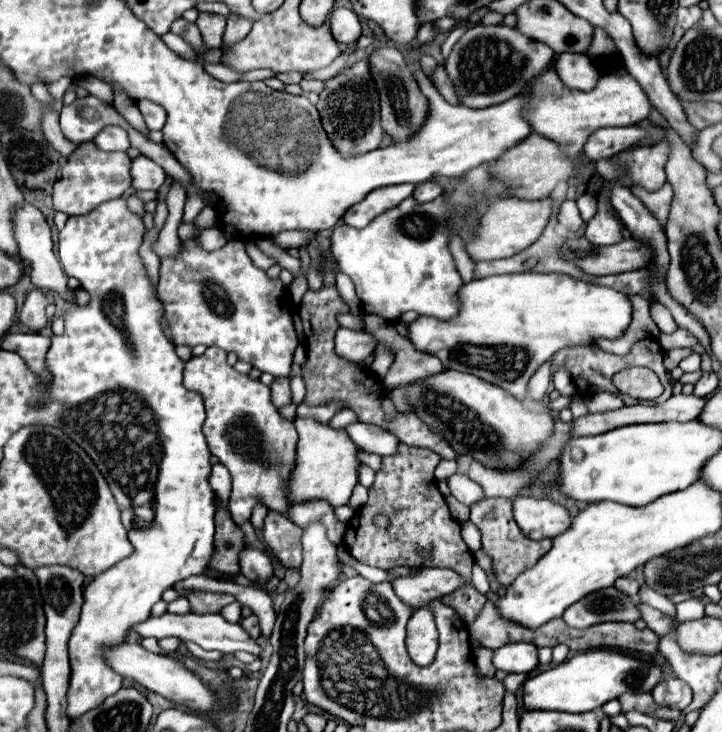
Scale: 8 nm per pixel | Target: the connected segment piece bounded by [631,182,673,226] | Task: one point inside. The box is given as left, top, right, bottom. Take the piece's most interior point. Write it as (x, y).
(659, 202)

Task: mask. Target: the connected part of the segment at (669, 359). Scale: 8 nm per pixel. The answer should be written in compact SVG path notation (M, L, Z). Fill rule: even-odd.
M677 348L667 351L664 356L664 366L667 370L673 370L673 368L678 367L679 362L683 358L687 358L689 354L693 354L693 350L689 348Z

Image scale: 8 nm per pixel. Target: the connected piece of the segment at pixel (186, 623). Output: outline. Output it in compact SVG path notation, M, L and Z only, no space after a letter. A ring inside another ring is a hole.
M163 614L163 616L149 616L147 620L139 622L133 626L133 630L141 636L141 638L147 638L147 636L153 636L157 640L161 638L169 638L169 636L175 636L179 638L181 642L195 642L199 644L201 648L205 650L217 650L221 654L233 654L237 650L245 650L245 652L251 652L251 654L257 654L261 656L261 648L257 644L257 640L253 640L243 628L241 624L231 624L227 622L221 614L185 614L185 616L179 616L179 614Z

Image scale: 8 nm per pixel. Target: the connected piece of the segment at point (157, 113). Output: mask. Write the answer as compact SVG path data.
M139 100L137 106L139 106L139 110L141 110L141 114L143 114L145 124L147 124L149 130L161 130L165 126L167 114L165 114L165 110L159 104L149 102L149 100L143 100L143 102Z

